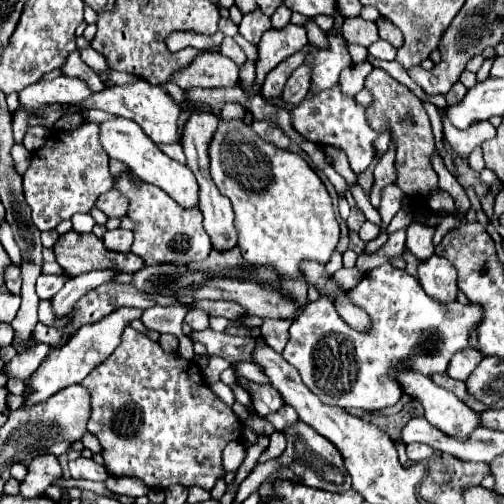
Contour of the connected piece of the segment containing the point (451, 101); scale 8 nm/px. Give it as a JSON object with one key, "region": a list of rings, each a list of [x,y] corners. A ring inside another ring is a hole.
{"region":[[[457,81],[446,95],[447,105],[456,105],[459,103],[466,94],[467,88]]]}

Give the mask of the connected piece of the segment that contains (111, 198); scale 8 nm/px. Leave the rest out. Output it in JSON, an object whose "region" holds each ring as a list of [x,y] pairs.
{"region":[[[114,189],[100,195],[96,199],[96,209],[100,209],[106,217],[122,217],[124,209],[128,207],[128,201],[124,201],[124,197],[120,197],[120,193],[116,193]]]}

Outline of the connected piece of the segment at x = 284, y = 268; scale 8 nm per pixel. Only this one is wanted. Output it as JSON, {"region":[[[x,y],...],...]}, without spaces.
{"region":[[[220,119],[220,129],[216,131],[210,149],[210,175],[218,185],[220,193],[232,201],[236,213],[234,227],[238,231],[238,247],[242,249],[242,257],[250,265],[268,265],[282,279],[306,281],[304,273],[300,271],[300,265],[304,261],[316,261],[320,265],[328,263],[340,239],[340,225],[336,221],[326,185],[298,153],[276,149],[274,145],[260,141],[252,133],[250,125],[246,125],[244,121]]]}

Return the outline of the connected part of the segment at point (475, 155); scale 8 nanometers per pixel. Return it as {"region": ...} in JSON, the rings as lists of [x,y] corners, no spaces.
{"region":[[[480,146],[476,147],[474,151],[470,154],[469,165],[474,171],[478,173],[480,173],[485,168],[482,147]]]}

